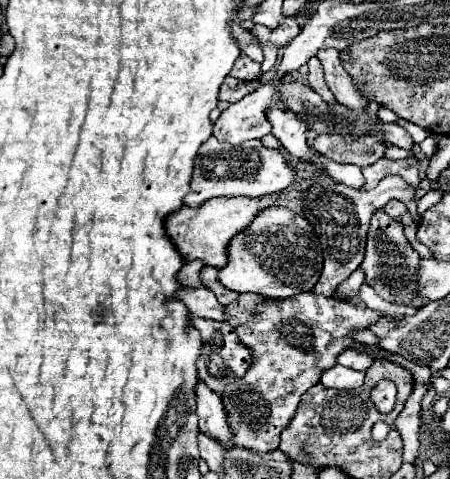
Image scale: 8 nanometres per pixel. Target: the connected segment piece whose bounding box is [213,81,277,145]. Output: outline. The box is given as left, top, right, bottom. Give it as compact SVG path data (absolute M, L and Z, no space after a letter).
M275 81L261 85L253 95L229 105L221 117L215 121L213 135L217 139L229 141L231 145L241 145L249 139L261 139L269 133L269 123L265 111L271 107L275 97Z

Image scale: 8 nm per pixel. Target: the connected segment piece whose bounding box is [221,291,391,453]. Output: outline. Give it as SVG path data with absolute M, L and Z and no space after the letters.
M307 291L285 301L267 299L265 303L257 303L253 319L235 327L241 343L251 349L253 361L247 373L229 383L221 395L233 443L261 453L275 451L279 435L291 423L301 395L319 383L325 369L337 365L337 355L353 345L351 333L371 327L379 317L391 319L389 315L367 309L359 295L339 299Z

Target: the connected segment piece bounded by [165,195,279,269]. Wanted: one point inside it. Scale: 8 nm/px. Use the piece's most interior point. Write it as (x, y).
(202, 234)

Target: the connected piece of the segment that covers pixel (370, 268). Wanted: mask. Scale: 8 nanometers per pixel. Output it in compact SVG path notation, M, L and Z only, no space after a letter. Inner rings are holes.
M383 209L375 211L371 217L369 237L367 237L367 253L363 261L365 281L381 295L385 301L409 305L409 295L413 295L413 287L417 287L417 263L421 257L411 249L409 241L405 239L403 225L391 219Z

